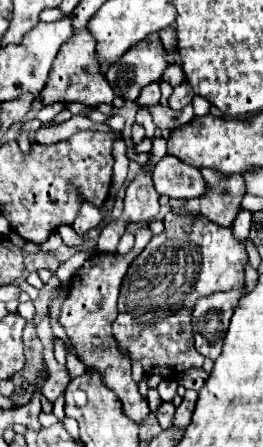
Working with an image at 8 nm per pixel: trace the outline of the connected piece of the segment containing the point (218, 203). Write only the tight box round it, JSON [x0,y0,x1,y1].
[200,169,246,227]

